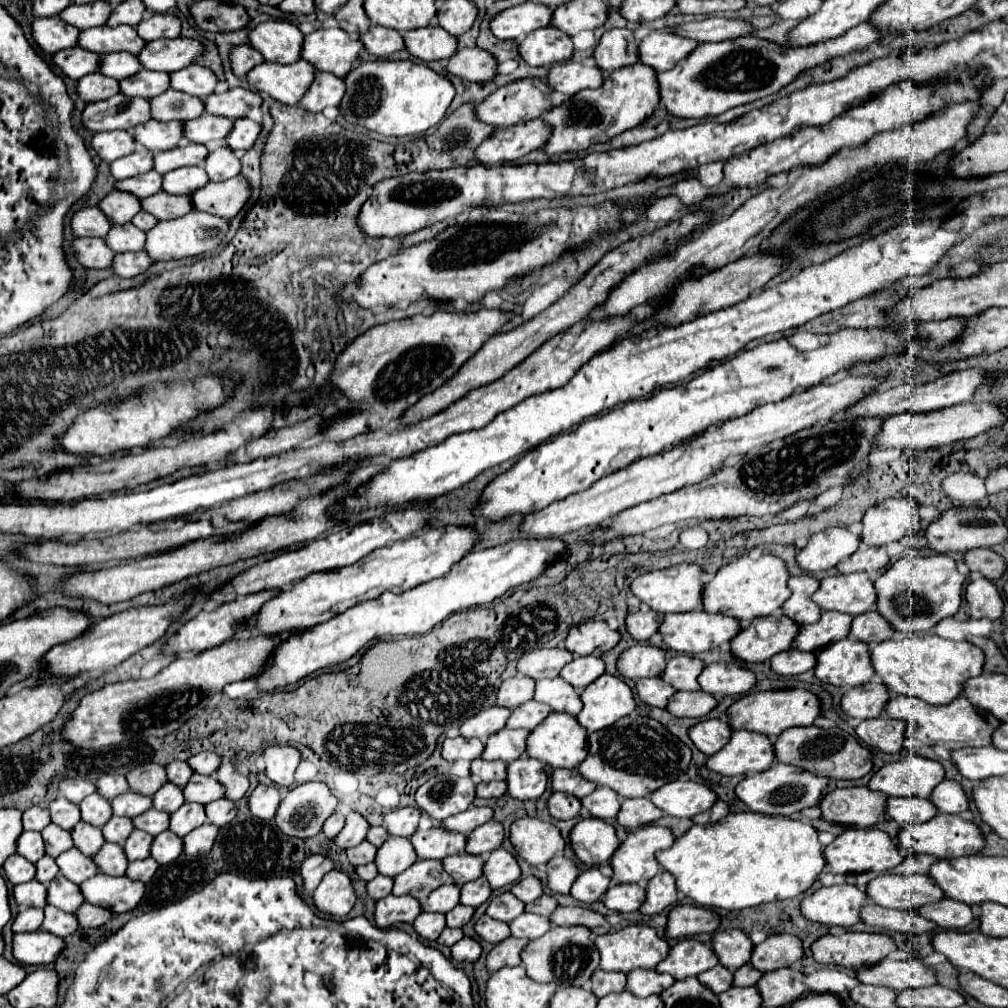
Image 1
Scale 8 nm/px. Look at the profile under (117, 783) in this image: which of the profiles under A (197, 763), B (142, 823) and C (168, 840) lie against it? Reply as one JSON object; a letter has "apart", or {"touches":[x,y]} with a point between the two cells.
{"A":"apart","B":"apart","C":"apart"}

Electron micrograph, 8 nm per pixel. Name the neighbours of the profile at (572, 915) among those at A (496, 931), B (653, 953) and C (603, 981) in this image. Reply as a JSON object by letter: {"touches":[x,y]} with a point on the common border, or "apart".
{"A":"apart","B":{"touches":[603,934]},"C":"apart"}

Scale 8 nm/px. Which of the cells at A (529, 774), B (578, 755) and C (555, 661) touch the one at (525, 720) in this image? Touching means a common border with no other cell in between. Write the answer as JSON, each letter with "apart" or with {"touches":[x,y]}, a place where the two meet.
{"A":"apart","B":{"touches":[540,722]},"C":"apart"}

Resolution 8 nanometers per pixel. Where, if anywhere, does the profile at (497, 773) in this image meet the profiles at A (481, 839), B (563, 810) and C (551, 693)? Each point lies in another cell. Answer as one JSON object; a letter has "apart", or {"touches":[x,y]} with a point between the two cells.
{"A":"apart","B":"apart","C":"apart"}

